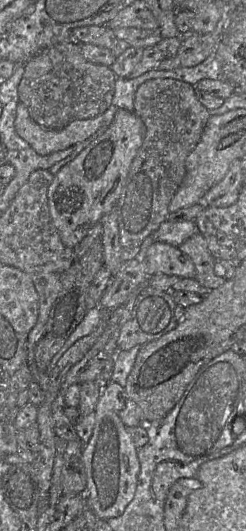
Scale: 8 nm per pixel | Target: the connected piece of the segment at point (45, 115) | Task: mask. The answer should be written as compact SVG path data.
M59 43L45 48L24 64L18 96L39 125L60 130L74 120L103 115L112 103L117 75L111 67L96 64L81 52L81 45Z

